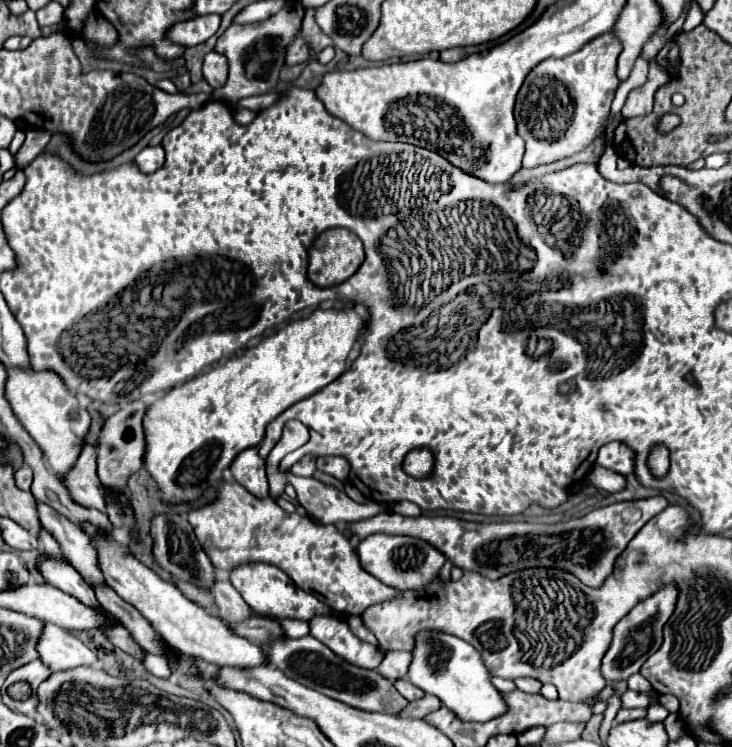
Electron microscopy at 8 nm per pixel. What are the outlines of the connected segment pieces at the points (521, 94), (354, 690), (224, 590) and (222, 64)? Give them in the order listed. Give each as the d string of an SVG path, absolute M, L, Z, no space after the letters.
M608 31L564 59L546 59L534 67L518 91L514 109L518 135L526 141L522 161L526 169L566 159L602 137L614 91L620 85L616 81L616 59L620 51L620 39Z
M304 635L300 639L290 639L290 637L272 639L272 645L268 645L268 665L274 665L276 669L284 671L290 679L304 683L304 687L312 687L314 691L320 691L322 695L328 695L336 701L342 701L362 711L378 711L378 713L396 715L408 705L408 701L396 691L390 679L384 679L376 671L350 665L348 661L332 653L324 643L320 643L312 635Z
M216 569L216 583L212 587L212 595L218 605L218 615L226 623L236 623L250 617L250 607L240 599L240 593L232 587L228 573Z
M210 51L204 57L204 65L202 65L202 75L208 81L208 85L212 89L220 89L227 81L228 77L228 61L224 55Z

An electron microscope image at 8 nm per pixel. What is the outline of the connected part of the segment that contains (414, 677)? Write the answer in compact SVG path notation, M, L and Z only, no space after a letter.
M424 633L416 637L412 651L414 659L408 671L408 681L424 693L436 695L444 707L454 711L464 723L486 723L508 713L504 695L492 685L492 675L480 653L466 641L446 633Z

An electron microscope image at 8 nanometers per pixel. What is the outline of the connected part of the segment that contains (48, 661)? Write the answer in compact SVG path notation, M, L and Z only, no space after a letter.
M44 623L44 635L40 635L36 651L40 655L40 661L52 671L92 665L96 661L96 655L92 655L92 651L78 637L52 623Z

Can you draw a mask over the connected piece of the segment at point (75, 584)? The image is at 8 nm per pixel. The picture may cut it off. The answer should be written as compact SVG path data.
M44 555L40 559L40 571L50 585L58 587L60 591L64 591L68 595L74 595L76 599L80 599L80 603L84 603L92 609L102 609L100 603L96 603L94 591L84 583L84 579L78 575L78 571L72 565L60 563L60 561Z

